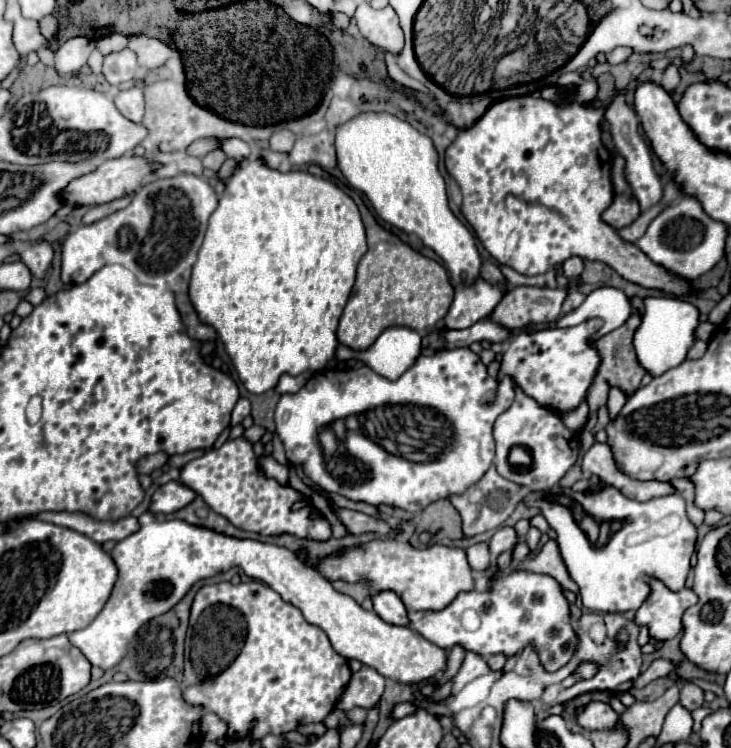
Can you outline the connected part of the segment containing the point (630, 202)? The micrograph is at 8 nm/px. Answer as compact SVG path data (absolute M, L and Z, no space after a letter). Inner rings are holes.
M620 193L614 197L612 205L602 213L602 219L614 229L622 229L634 223L638 215L640 215L640 205L636 203L636 197L632 193Z

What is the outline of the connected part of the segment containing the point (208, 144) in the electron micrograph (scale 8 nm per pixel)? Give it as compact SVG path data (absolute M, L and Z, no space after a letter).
M202 139L202 141L194 141L188 147L188 153L202 159L204 155L208 155L210 151L216 151L216 149L220 149L220 141L218 139Z

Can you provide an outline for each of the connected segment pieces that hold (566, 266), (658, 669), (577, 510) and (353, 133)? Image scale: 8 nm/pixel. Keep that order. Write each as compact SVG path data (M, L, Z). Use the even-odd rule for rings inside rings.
M570 257L570 259L566 259L562 263L562 273L568 279L578 279L580 273L582 273L582 269L584 269L584 263L582 263L580 257Z
M656 659L656 661L648 667L648 671L644 671L638 679L634 679L634 685L636 685L636 687L646 687L650 681L660 679L660 677L666 677L672 669L676 669L676 665L674 665L672 661L668 661L668 659Z
M552 487L544 493L526 493L522 503L540 509L548 525L558 533L556 541L562 559L570 577L580 587L580 597L586 609L602 613L636 611L650 593L648 585L640 581L642 575L660 579L672 591L684 587L690 571L690 557L696 547L696 527L688 521L684 499L678 493L640 503L624 497L614 487L602 487L594 493ZM584 515L592 517L596 523L610 523L612 527L608 541L598 549L580 527Z
M358 113L336 127L336 163L352 189L362 191L377 218L418 235L442 261L452 285L472 283L480 273L480 253L468 227L450 211L446 183L438 171L432 139L390 113Z

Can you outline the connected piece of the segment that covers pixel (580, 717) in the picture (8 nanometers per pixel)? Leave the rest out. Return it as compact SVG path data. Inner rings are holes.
M602 701L586 703L584 707L578 707L574 713L574 721L588 731L612 729L616 727L618 719L620 719L618 713L608 703L602 703Z

